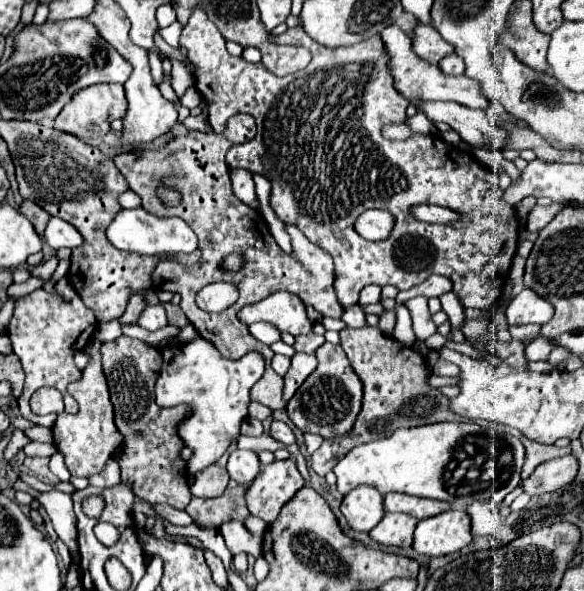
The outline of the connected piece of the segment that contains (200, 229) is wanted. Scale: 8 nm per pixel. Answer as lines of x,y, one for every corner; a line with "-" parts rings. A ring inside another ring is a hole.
236,114
228,120
228,128
224,134
188,132
186,136
172,138
168,144
164,144
162,148
156,148
156,150
140,148
134,152
116,154
114,164
118,166
122,176
128,180
130,190
134,190
142,198
144,210
148,210
156,216
180,216
196,232
198,240
200,240
200,248
202,248
200,262
194,268
174,270
172,276
164,276
164,272
154,272
152,274
154,288
178,292
182,296
180,306
184,308
190,324
198,330
198,334
202,338
208,338
220,350
222,356
226,356
230,360
238,360
250,350
258,350
260,354
264,354
266,372
252,386
250,398
272,410
278,410
278,408
284,408
286,402
282,400
284,380
276,372
272,372
272,366
270,366
274,352
270,346
258,342
250,334
248,326
236,318
238,310
244,308
246,304
260,302
268,294
278,292
278,290
288,290
288,292
298,294
305,306
314,306
322,316
340,318
344,310
332,288
332,284
334,284
332,256
328,252
324,252
322,248
318,248
316,244
308,242
308,238
304,238
302,232
292,224
284,226
292,238
292,252
286,254
276,244
274,236
268,232
262,214
254,208
248,208
248,204
244,204
242,200
236,200
236,196
232,194
230,178
228,178
228,164
226,164
224,156
232,144
246,142
254,134
256,134
254,118
248,114
-
170,178
178,178
178,182
166,182
-
164,184
168,184
168,188
176,188
180,192
180,196
182,196
180,206
166,206
160,200
158,188
164,188
-
230,252
242,252
246,258
244,268
236,274
226,274
218,268
220,258
224,258
-
212,282
230,282
240,292
238,300
220,314
204,312
194,304
196,292
202,286
212,284

